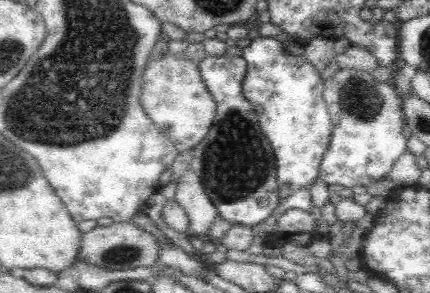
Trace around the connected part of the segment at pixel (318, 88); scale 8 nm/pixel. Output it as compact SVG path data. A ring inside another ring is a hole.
M260 36L243 49L247 74L243 94L254 108L263 134L269 140L276 162L278 186L290 184L293 191L309 186L318 177L323 154L331 138L330 113L322 97L324 80L304 55L290 54L273 37Z

